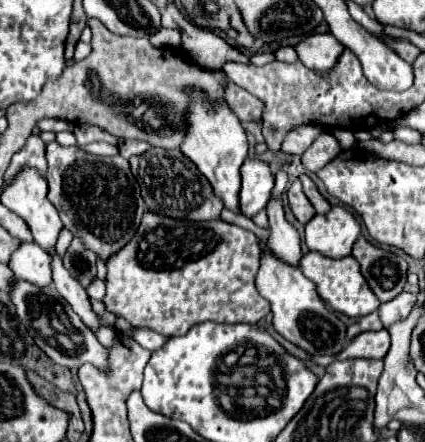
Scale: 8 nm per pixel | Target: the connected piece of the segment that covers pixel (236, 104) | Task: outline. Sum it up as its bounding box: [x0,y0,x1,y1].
[225,80,263,120]

